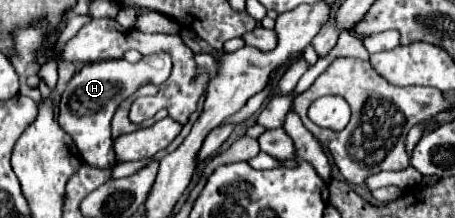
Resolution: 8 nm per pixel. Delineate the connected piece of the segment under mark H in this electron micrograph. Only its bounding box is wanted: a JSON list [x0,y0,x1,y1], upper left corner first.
[58,53,172,169]

